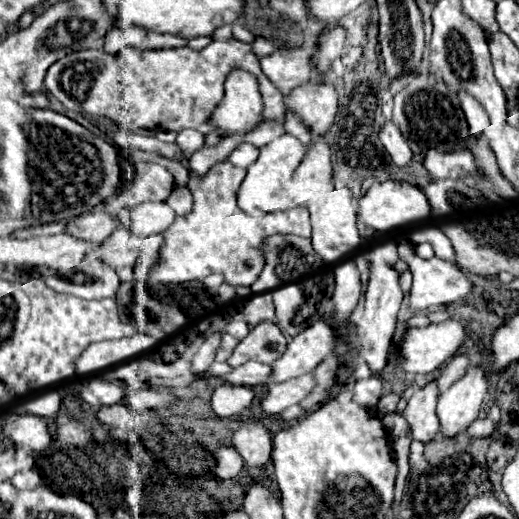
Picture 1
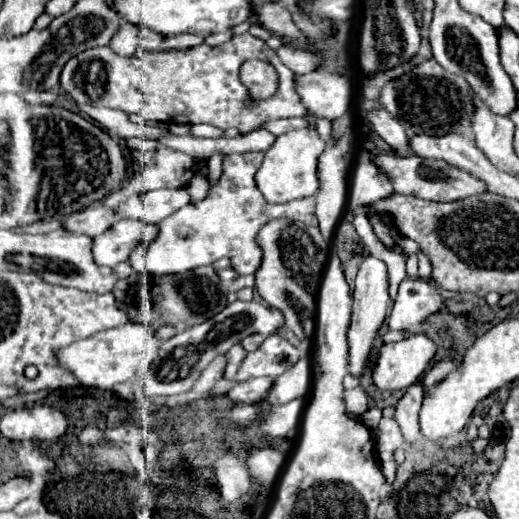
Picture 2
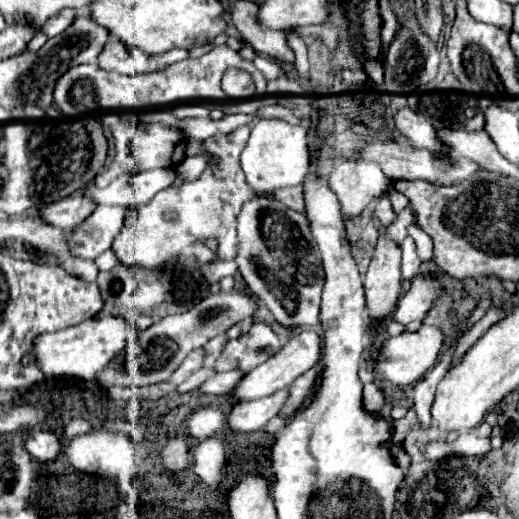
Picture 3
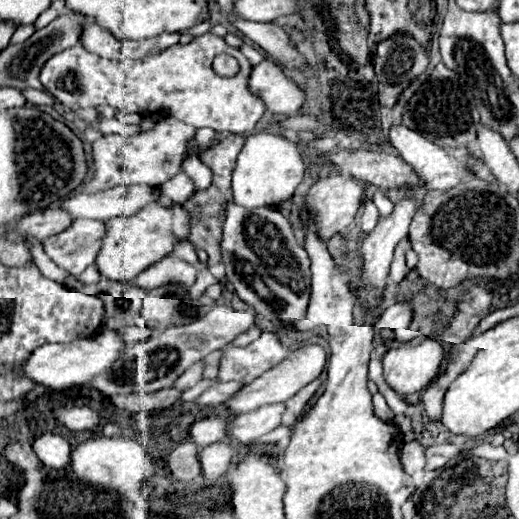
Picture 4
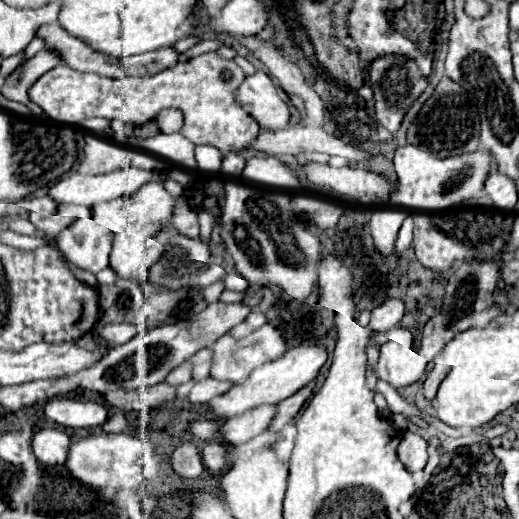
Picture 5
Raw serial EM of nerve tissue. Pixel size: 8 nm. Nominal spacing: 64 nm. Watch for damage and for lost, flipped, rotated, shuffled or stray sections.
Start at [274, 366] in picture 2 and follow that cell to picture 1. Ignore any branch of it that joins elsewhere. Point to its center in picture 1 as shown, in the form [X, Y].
[265, 344]

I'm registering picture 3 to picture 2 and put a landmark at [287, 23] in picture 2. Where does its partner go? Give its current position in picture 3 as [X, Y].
[265, 29]

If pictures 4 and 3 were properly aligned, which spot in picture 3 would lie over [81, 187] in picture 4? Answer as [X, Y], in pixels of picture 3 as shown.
[91, 175]

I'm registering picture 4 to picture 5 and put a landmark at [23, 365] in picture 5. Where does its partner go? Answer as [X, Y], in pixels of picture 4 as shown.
[21, 367]

